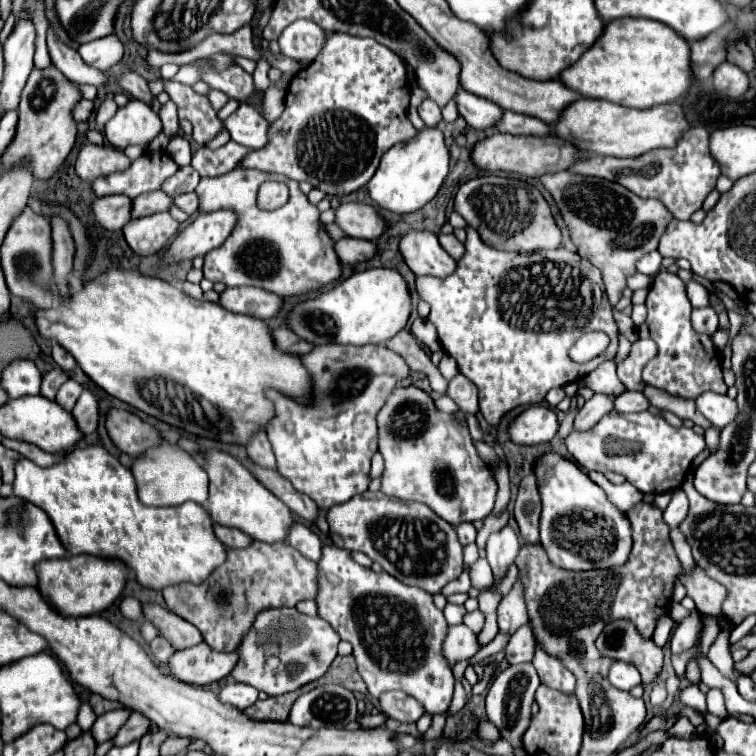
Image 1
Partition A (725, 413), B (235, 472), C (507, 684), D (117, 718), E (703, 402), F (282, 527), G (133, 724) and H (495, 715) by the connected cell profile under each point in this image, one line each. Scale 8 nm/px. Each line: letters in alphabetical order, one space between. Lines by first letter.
A E
B F
C H
D
G

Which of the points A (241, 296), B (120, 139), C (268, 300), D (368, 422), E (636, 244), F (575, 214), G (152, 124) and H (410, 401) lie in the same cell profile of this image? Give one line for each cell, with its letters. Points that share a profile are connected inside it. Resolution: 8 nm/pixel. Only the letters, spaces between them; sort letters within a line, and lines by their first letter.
A C
B G
D
E F
H

